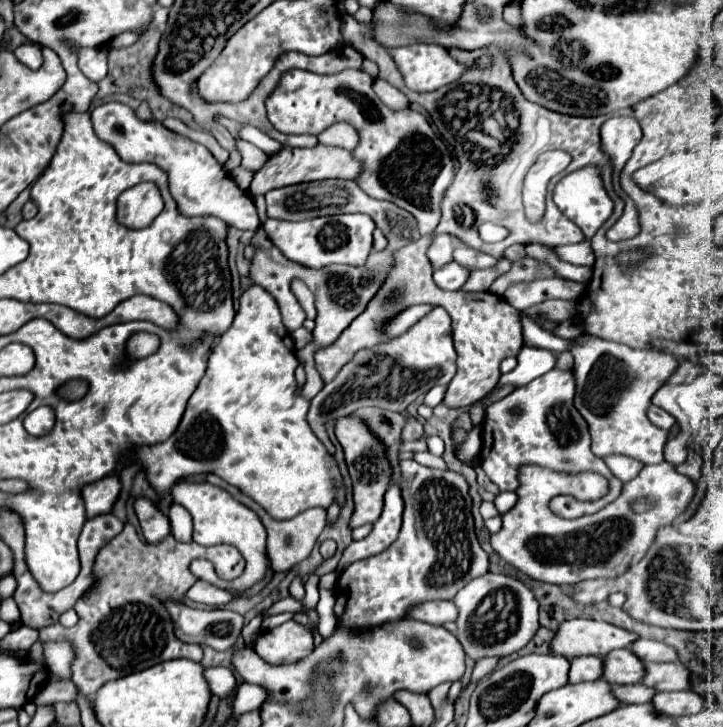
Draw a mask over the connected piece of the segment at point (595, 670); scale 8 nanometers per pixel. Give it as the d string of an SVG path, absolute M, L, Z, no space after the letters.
M581 656L571 660L571 670L569 670L569 682L589 682L597 680L603 676L603 658L597 656Z

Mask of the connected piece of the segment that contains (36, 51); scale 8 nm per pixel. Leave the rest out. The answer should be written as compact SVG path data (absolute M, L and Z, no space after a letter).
M23 44L23 46L15 48L13 54L19 62L29 66L31 70L37 70L43 64L43 54L41 54L41 48L37 44Z

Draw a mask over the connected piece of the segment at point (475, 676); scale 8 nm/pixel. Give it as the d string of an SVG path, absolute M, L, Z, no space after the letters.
M487 657L478 660L472 671L471 682L476 682L492 672L495 669L498 661L499 658L495 657Z

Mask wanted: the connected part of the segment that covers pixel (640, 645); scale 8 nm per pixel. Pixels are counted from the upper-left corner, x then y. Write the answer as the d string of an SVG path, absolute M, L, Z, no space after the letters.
M639 638L637 642L633 642L631 650L643 658L645 662L657 662L657 664L665 662L677 662L677 650L671 646L665 646L663 642L657 640L647 640L647 638Z

